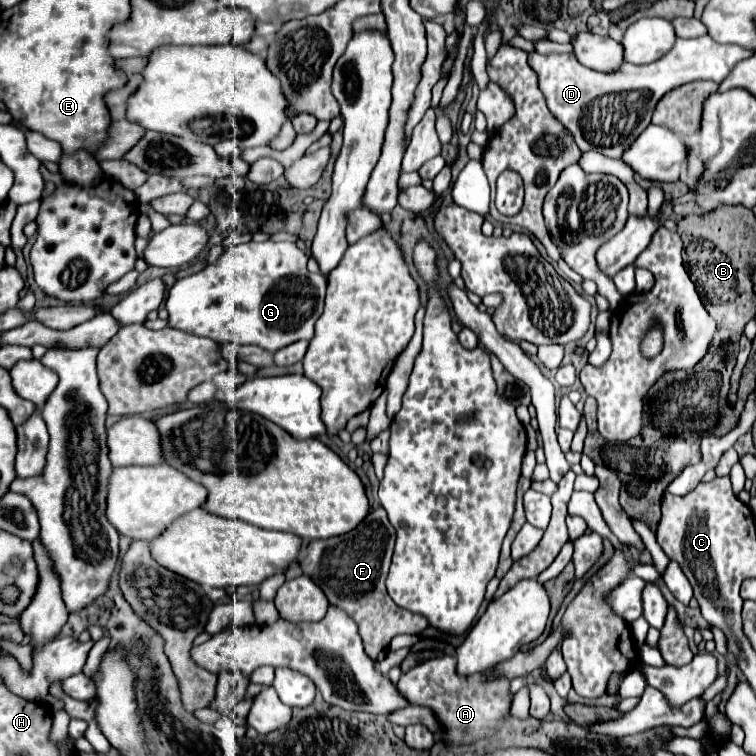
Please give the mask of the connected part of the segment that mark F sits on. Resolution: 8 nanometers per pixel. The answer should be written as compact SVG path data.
M378 506L354 530L342 536L310 542L308 554L300 560L300 568L324 590L328 602L340 606L342 610L348 612L348 616L356 620L360 636L364 640L364 650L374 660L380 652L388 648L394 636L418 634L428 626L424 616L398 608L386 592L384 580L388 574L394 540L396 530L388 522L386 510Z

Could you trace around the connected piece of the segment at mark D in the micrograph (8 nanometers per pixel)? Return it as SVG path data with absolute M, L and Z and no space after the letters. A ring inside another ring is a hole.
M698 36L674 42L674 48L670 48L670 52L656 62L642 66L622 62L622 68L612 74L594 72L582 66L572 54L544 56L538 52L528 52L528 64L538 74L538 84L546 98L548 110L574 136L578 148L598 150L604 156L618 158L650 124L654 106L666 92L694 80L712 80L720 84L736 62L752 54L754 52L740 46L724 46L716 44L710 36Z

